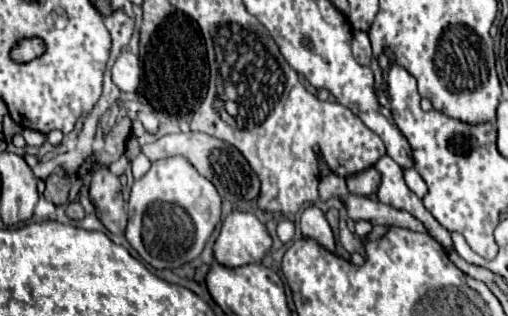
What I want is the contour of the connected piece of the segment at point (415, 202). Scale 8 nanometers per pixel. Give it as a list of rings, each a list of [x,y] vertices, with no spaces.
[[[382,156],[376,164],[376,170],[382,174],[382,184],[376,192],[378,200],[392,206],[392,208],[410,212],[414,218],[418,218],[426,226],[428,234],[442,246],[444,252],[452,252],[454,244],[452,244],[450,232],[446,232],[446,228],[442,228],[430,216],[430,212],[426,212],[422,200],[406,186],[404,176],[402,176],[402,168],[390,156]]]

